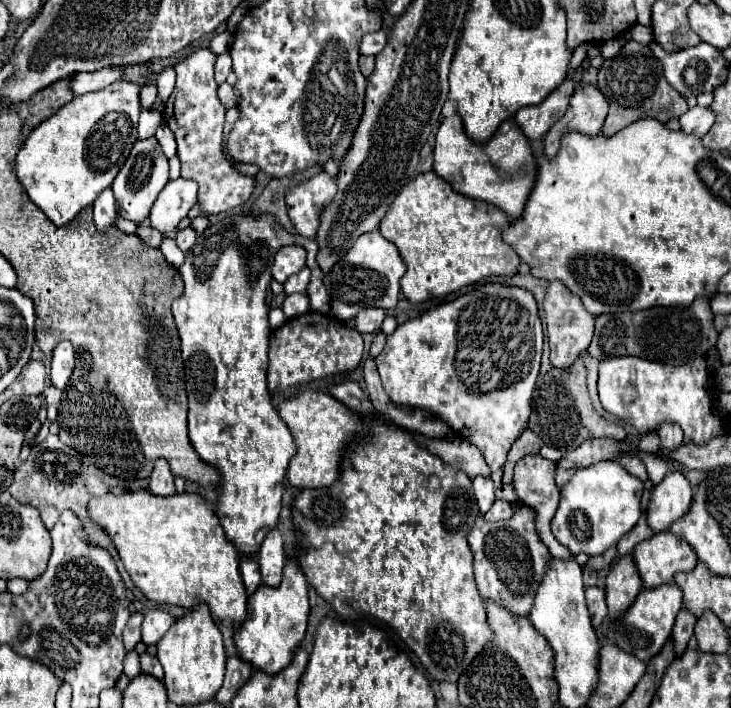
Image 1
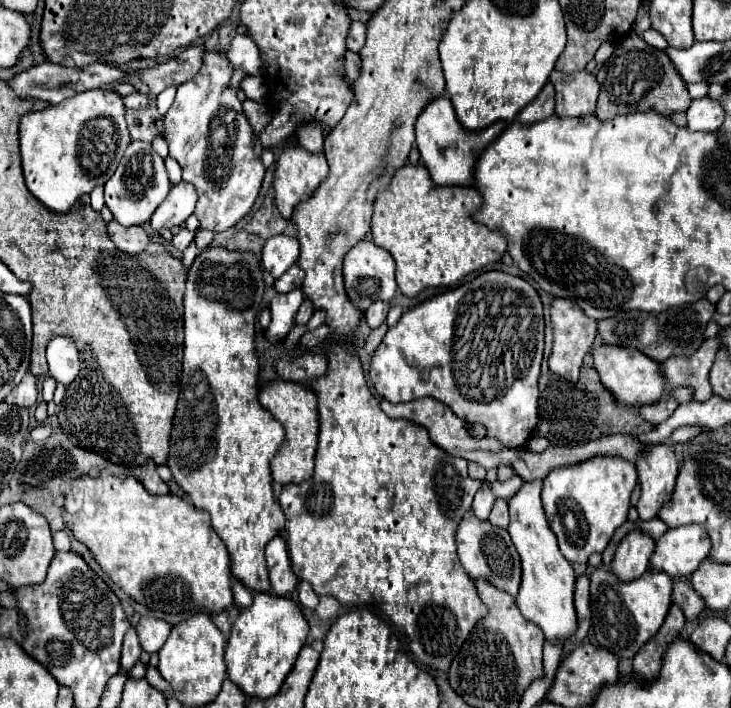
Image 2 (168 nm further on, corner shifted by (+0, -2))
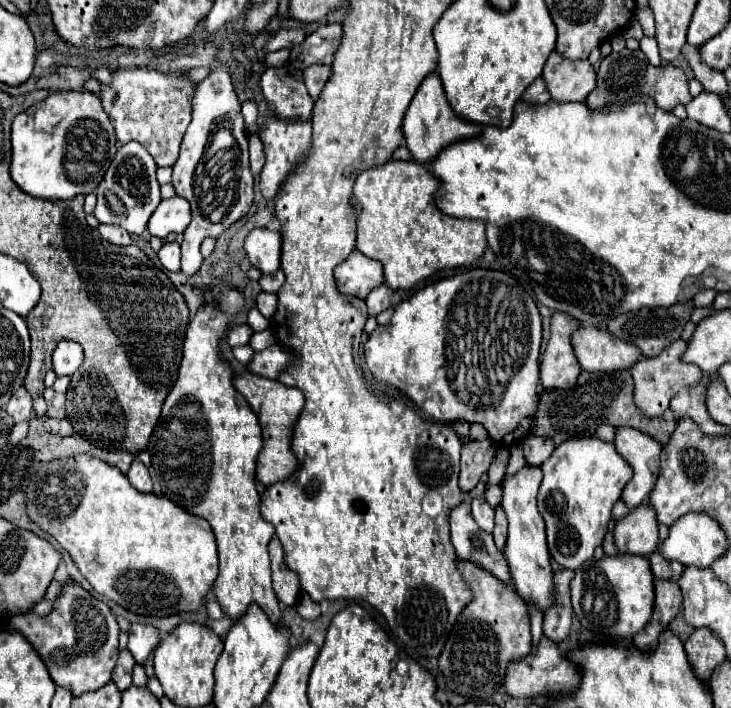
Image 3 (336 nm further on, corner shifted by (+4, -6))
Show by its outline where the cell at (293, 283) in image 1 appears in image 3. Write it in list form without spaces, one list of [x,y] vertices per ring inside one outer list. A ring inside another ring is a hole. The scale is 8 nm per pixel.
[[[277,270],[277,272],[273,272],[273,274],[263,274],[263,276],[259,278],[259,284],[261,284],[261,288],[263,288],[265,292],[277,292],[277,290],[283,286],[283,282],[285,282],[283,270]]]

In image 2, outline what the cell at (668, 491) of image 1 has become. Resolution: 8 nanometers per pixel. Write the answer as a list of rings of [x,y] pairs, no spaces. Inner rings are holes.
[[[657,444],[643,452],[637,462],[641,498],[637,502],[639,520],[647,522],[655,518],[661,506],[671,500],[679,476],[679,460],[671,446]]]

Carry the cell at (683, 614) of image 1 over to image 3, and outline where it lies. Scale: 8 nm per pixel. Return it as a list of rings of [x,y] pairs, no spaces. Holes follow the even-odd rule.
[[[659,548],[649,556],[649,564],[651,570],[655,574],[655,578],[663,578],[663,580],[679,580],[681,572],[683,572],[683,564],[681,562],[673,562],[673,560],[665,560],[659,552]]]

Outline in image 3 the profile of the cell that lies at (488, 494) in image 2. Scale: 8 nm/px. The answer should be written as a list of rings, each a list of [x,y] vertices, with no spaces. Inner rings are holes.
[[[475,498],[471,502],[471,506],[473,506],[473,518],[479,524],[479,528],[483,528],[485,532],[493,532],[493,526],[495,526],[493,524],[493,508],[487,506],[485,498]]]

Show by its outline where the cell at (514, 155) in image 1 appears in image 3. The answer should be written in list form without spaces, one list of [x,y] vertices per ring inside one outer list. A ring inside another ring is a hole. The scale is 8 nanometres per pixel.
[[[431,72],[419,86],[417,94],[413,96],[405,118],[403,118],[403,136],[407,142],[409,152],[423,164],[427,164],[431,158],[435,158],[439,154],[439,150],[443,150],[443,146],[449,146],[455,140],[465,140],[465,138],[473,138],[479,136],[479,132],[483,130],[483,126],[463,120],[461,116],[457,116],[447,98],[445,98],[445,90],[441,86],[441,78],[437,72]]]

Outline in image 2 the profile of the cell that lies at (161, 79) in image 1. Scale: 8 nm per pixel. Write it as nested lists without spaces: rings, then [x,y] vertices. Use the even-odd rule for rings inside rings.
[[[133,94],[133,96],[125,96],[125,106],[131,110],[145,110],[149,106],[149,96],[147,94]]]

